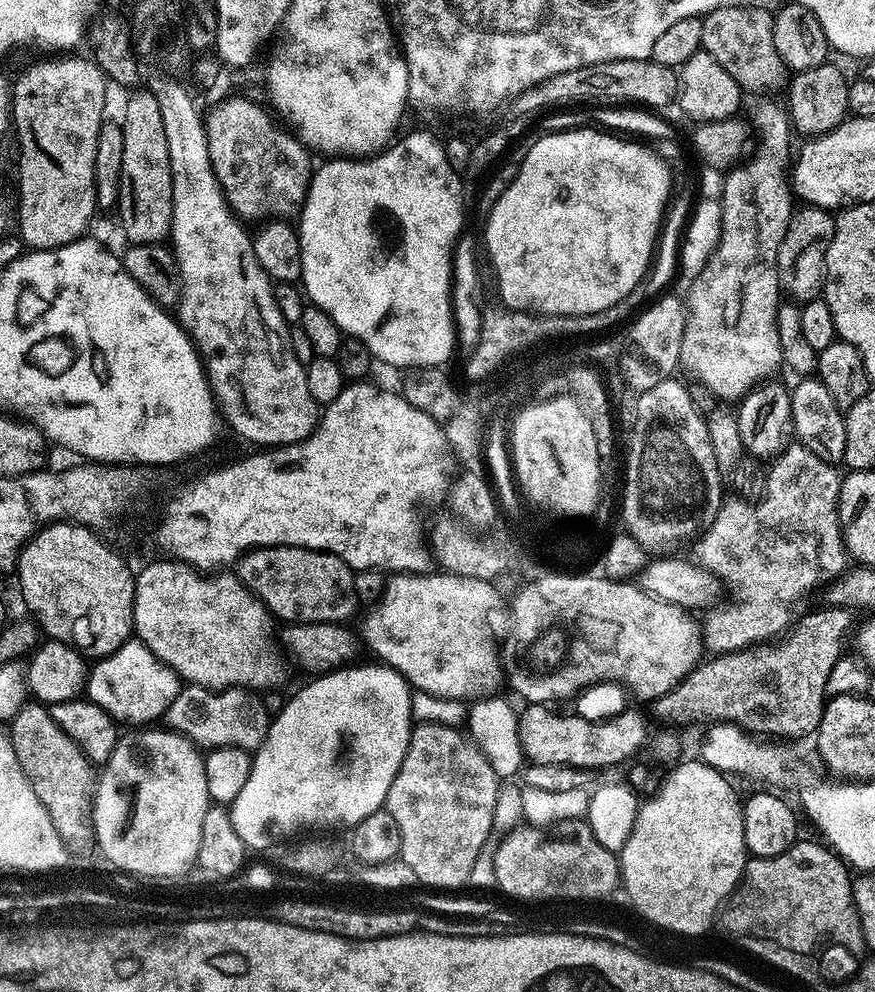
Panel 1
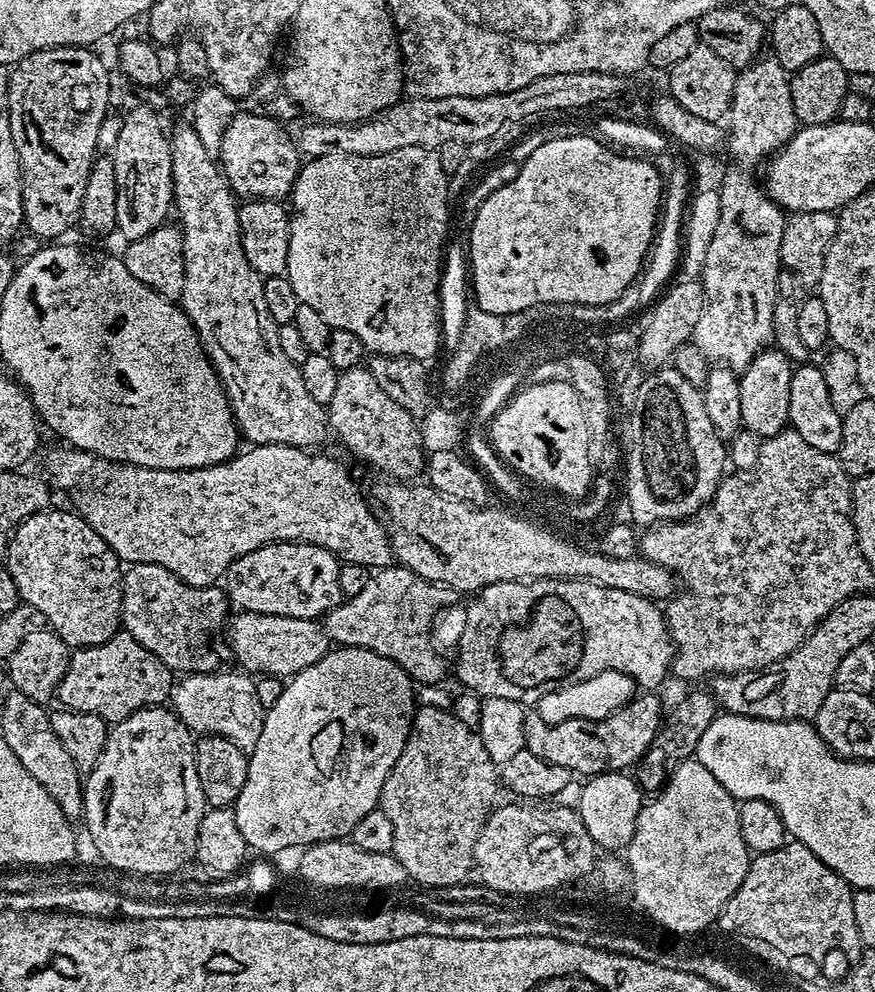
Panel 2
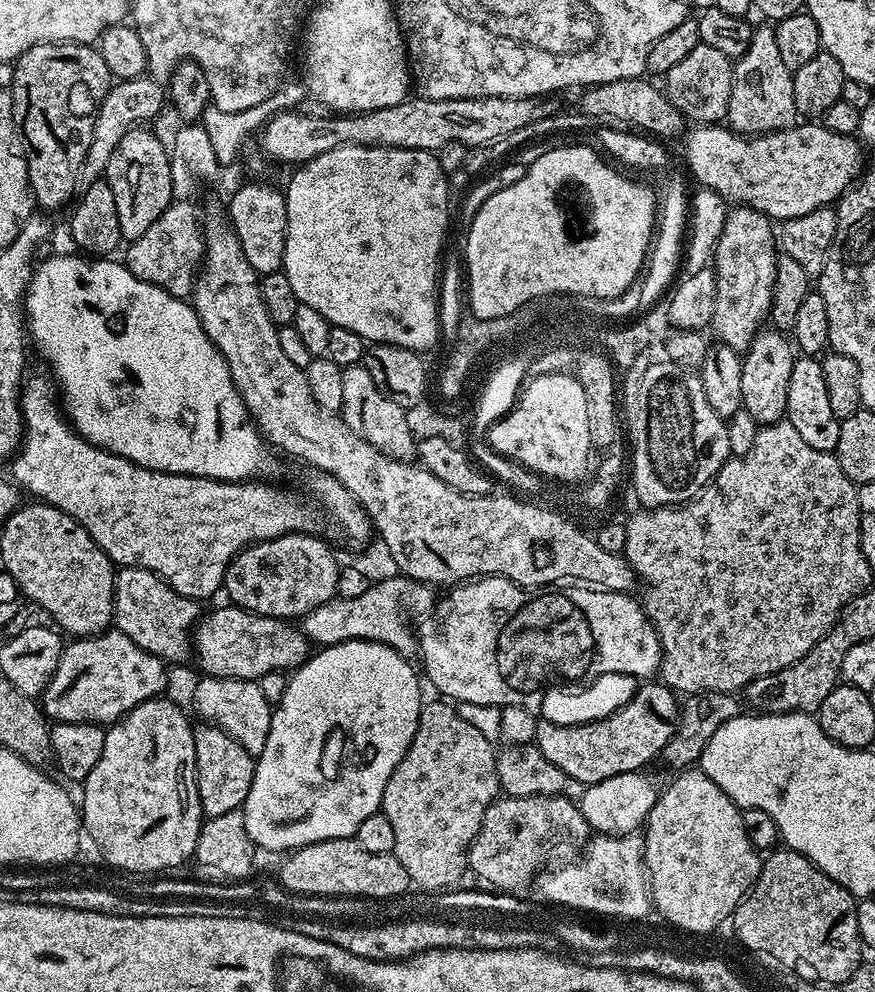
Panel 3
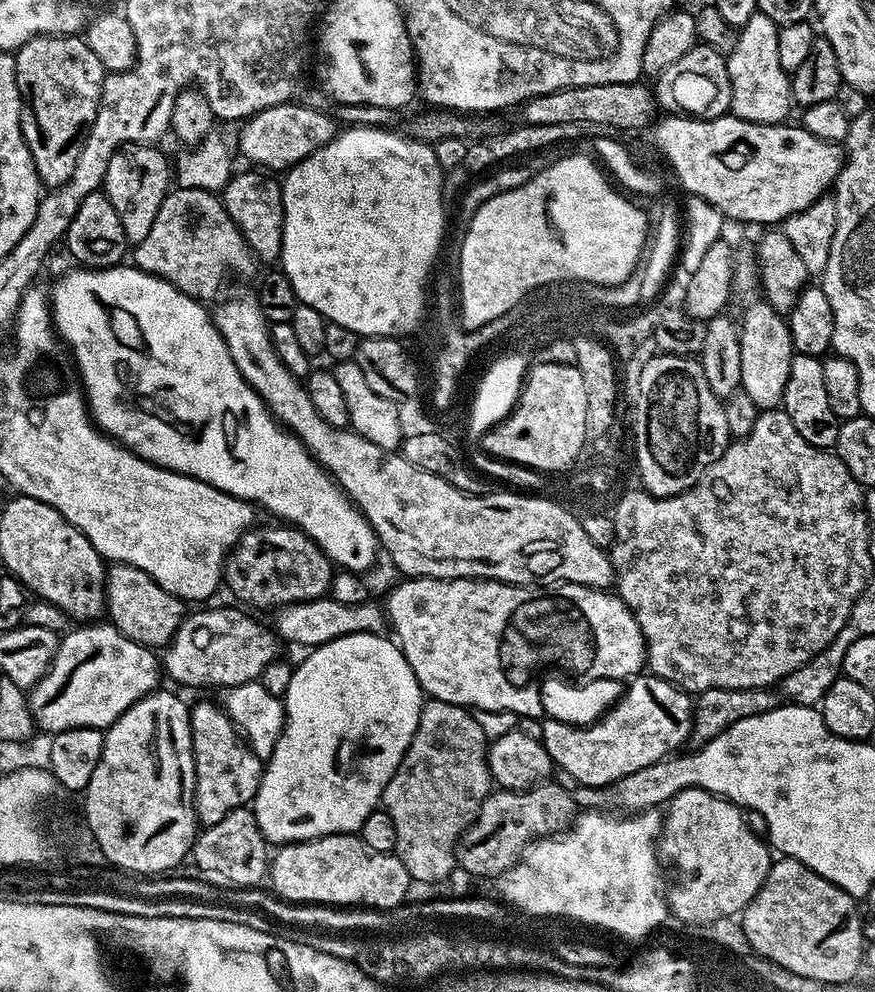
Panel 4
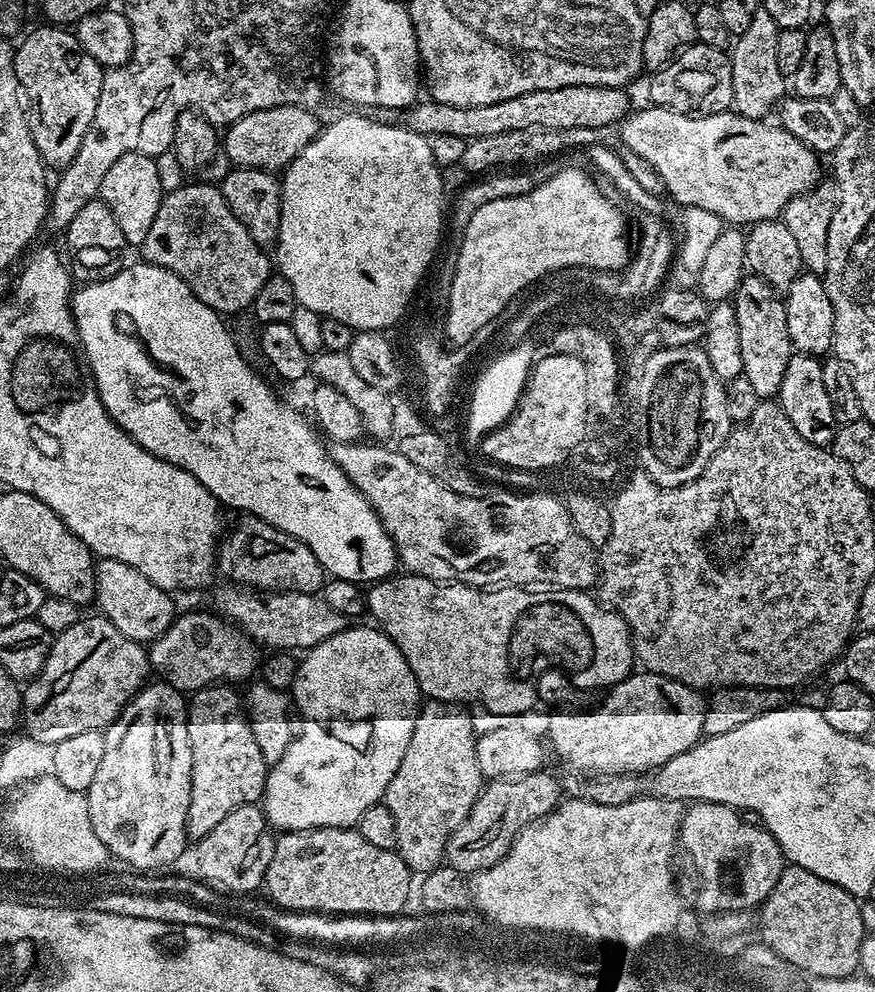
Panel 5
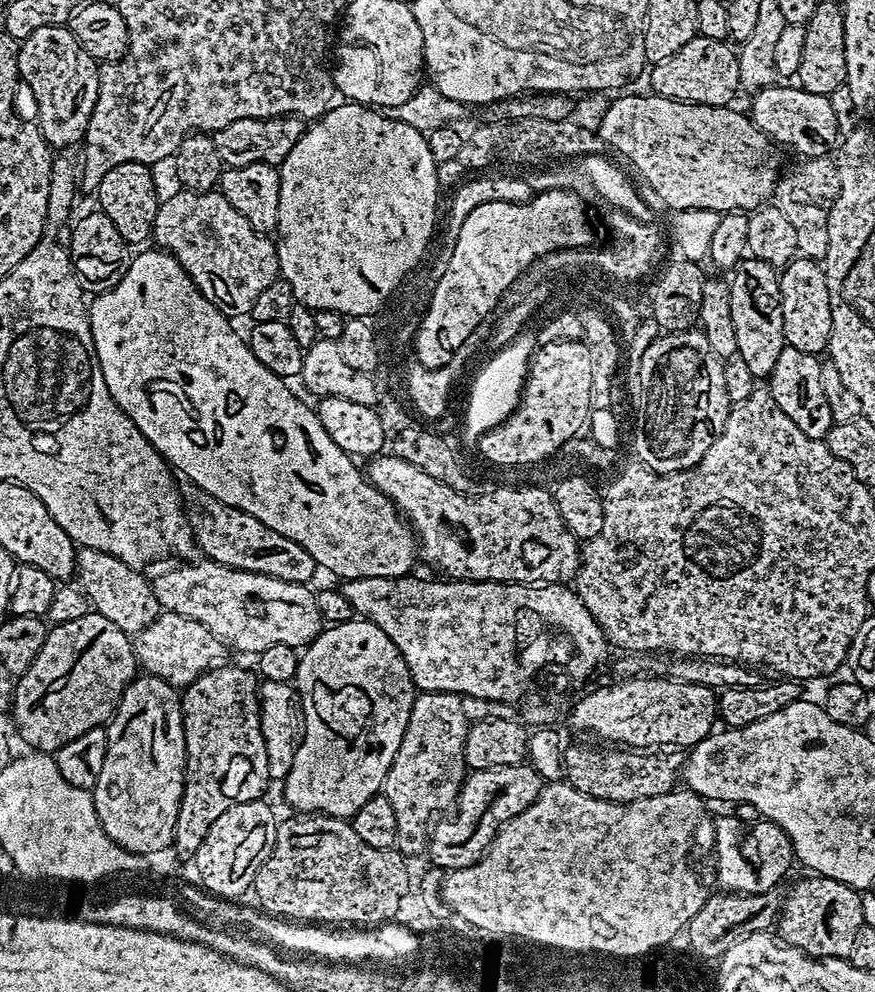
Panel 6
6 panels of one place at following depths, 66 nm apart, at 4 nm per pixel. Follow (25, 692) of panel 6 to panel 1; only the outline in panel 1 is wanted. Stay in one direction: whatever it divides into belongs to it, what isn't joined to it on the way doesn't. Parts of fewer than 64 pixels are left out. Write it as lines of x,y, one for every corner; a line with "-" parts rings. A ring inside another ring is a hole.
130,638
125,642
117,652
111,652
108,656
99,657
95,661
96,664
87,669
86,672
86,696
98,706
102,706
102,710
106,710
117,722
125,720
128,726
148,726
159,718
167,717
170,702
174,702
174,698
178,698
182,681
180,675
170,666
166,666
166,662
162,662
156,655
150,651
139,638

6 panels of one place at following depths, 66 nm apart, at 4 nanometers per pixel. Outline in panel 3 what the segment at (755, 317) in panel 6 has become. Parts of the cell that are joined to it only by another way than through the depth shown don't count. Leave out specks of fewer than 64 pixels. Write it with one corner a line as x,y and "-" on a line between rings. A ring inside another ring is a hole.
761,330
742,356
742,402
757,424
776,424
785,419
790,394
790,370
794,370
793,341
783,332

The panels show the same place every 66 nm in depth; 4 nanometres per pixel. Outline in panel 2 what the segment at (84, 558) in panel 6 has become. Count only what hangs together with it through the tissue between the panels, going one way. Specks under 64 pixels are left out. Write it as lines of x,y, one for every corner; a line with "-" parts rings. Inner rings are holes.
133,564
123,573
124,589
122,590
122,621
123,631
128,632
150,654
154,654
165,666
176,674
191,674
193,672
215,672
216,652
212,649
212,635
229,619
230,601
220,586
210,588
195,588
182,582
170,570
157,564

